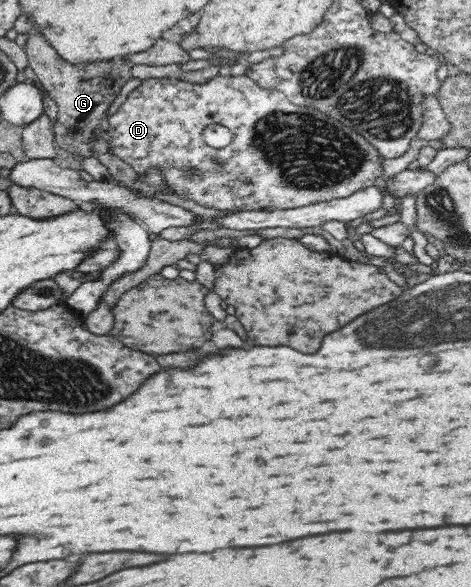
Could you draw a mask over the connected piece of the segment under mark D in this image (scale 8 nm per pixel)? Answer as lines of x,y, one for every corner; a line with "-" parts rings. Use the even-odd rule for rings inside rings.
245,75
238,76
214,76
205,84
191,84
175,77
155,78
142,81
142,84
132,90
118,111
108,118
106,136
107,151
111,156
119,158
121,162
129,164
138,176
149,176
151,170
156,170
162,176
162,185
181,200
193,200
195,204
203,208
214,208
215,210
226,211
229,213
246,210
263,209
290,209
299,208
305,205
327,202
331,199
347,198
358,190
367,188
374,183
374,180
384,172
379,167
380,156
376,150
354,130
345,126
341,121
335,120
332,116
322,113
313,107
302,107
293,104
287,96
277,89
263,88
252,78
-
211,124
220,124
231,132
231,142
223,148
213,148
203,139
203,130

